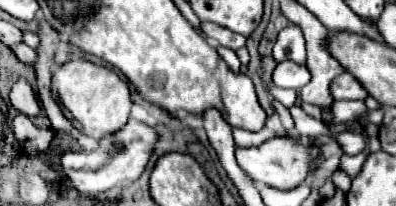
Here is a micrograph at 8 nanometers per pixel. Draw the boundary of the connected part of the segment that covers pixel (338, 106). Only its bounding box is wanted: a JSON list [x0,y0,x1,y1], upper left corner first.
[331,100,367,124]

